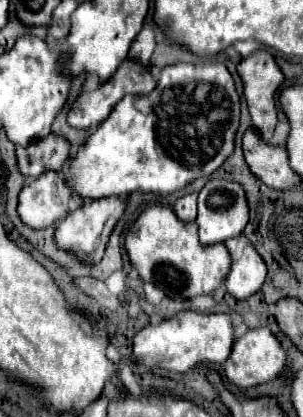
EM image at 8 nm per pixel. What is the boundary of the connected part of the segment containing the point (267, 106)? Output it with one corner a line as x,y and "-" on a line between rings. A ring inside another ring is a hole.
260,49
240,61
238,73
244,81
244,95
254,121
264,141
272,139
274,127
278,123
276,91
284,83
284,75
276,65
274,57

